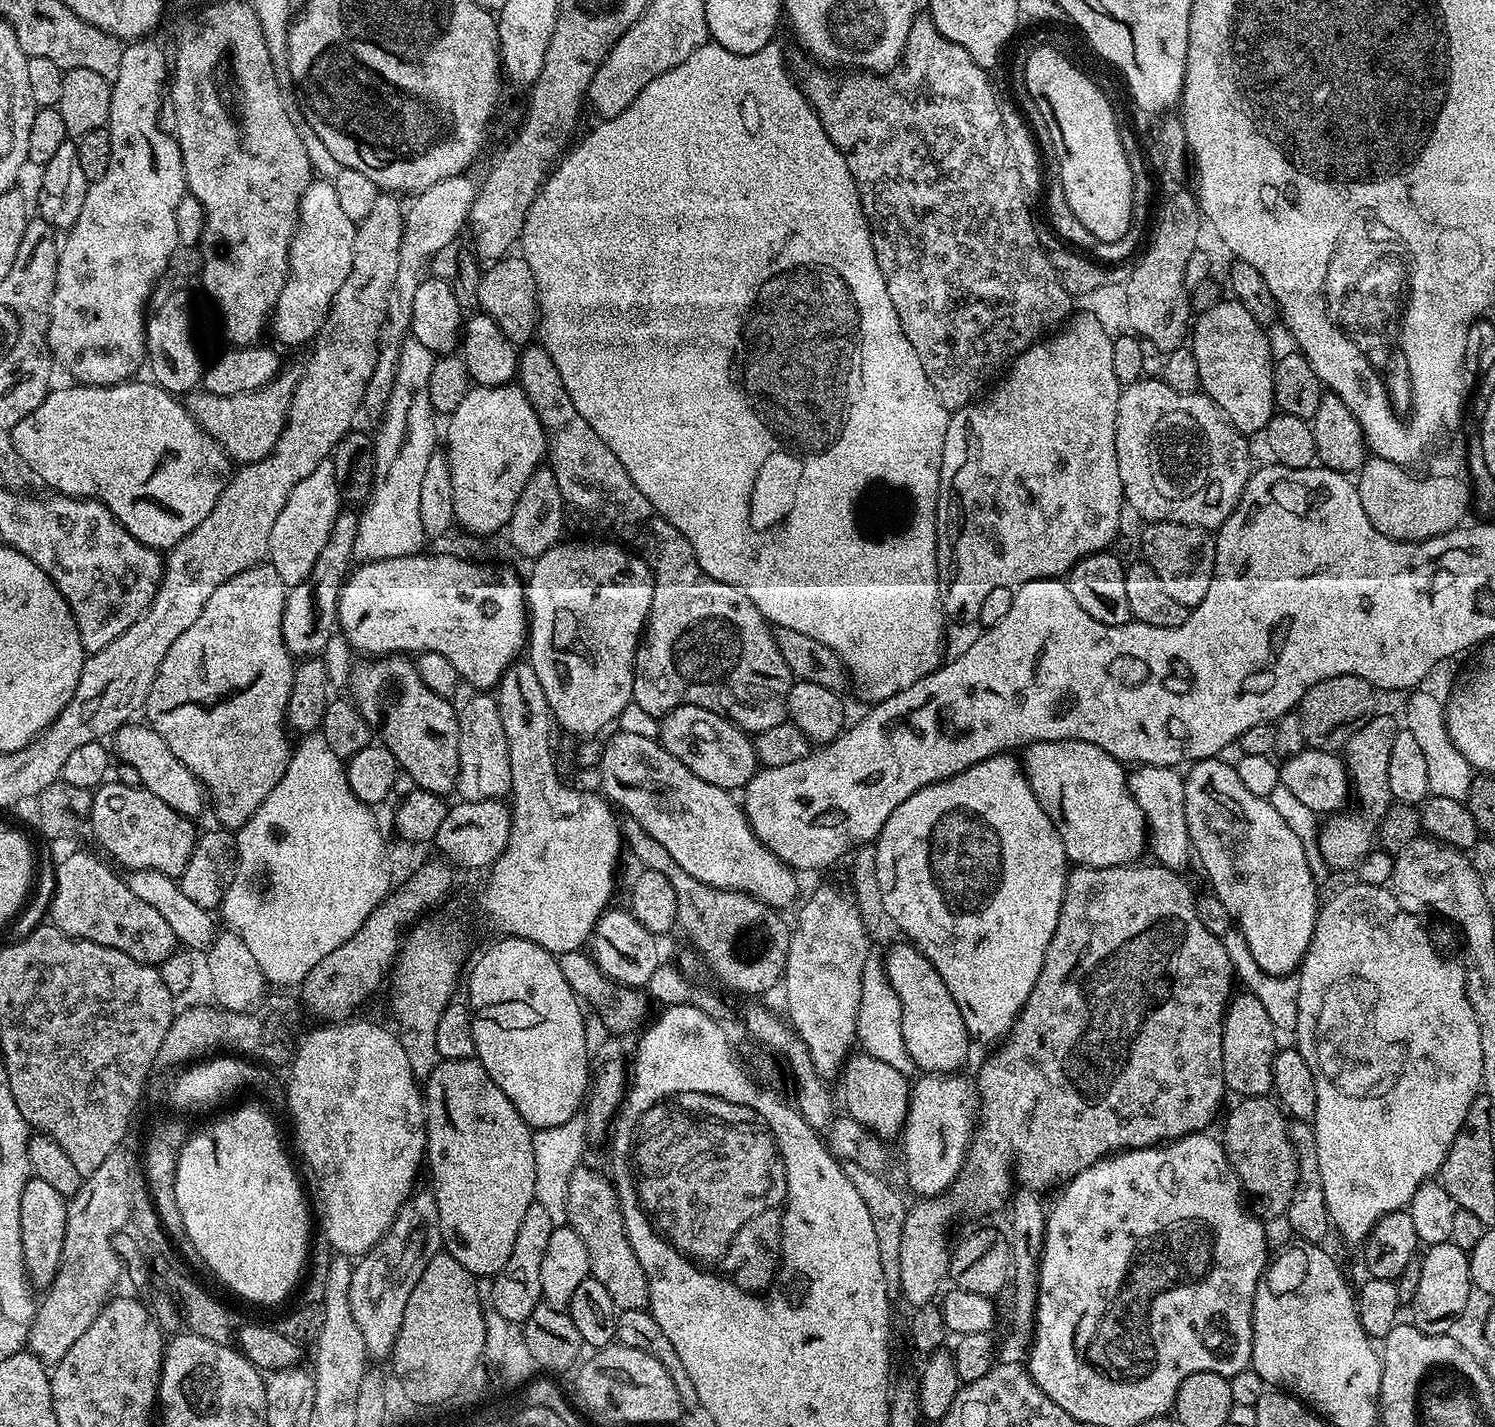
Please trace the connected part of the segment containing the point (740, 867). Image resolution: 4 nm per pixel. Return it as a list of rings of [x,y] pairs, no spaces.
[[[617,731],[615,735],[609,738],[608,745],[603,745],[600,754],[599,787],[603,795],[621,813],[628,812],[624,814],[636,820],[646,830],[646,834],[650,834],[650,838],[656,839],[670,854],[670,858],[674,858],[674,862],[678,862],[678,866],[682,866],[682,870],[690,874],[690,878],[698,878],[698,882],[706,882],[708,886],[722,890],[746,892],[755,900],[777,910],[784,910],[787,904],[797,903],[796,895],[800,892],[800,884],[796,881],[797,873],[756,837],[741,801],[737,797],[735,800],[732,797],[735,795],[729,789],[702,782],[698,774],[691,772],[686,765],[678,762],[678,758],[674,758],[674,754],[661,746],[659,739],[621,731]]]

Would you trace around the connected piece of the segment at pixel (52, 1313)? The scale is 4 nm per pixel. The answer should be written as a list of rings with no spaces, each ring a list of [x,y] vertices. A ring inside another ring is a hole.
[[[118,1155],[109,1156],[96,1175],[81,1183],[79,1190],[67,1201],[67,1205],[66,1238],[60,1265],[56,1277],[43,1293],[44,1300],[42,1296],[39,1301],[36,1316],[28,1325],[27,1351],[39,1356],[46,1366],[55,1366],[64,1357],[66,1350],[70,1350],[70,1346],[74,1346],[74,1342],[78,1342],[78,1338],[82,1338],[82,1334],[90,1330],[94,1318],[98,1318],[104,1305],[117,1291],[115,1288],[120,1276],[122,1280],[122,1257],[116,1253],[114,1237],[129,1227],[132,1218],[132,1198],[127,1193],[127,1164],[124,1158]]]

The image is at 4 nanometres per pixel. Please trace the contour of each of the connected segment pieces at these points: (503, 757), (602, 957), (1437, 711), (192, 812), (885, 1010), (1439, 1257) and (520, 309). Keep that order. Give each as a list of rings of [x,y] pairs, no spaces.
[[[476,694],[466,706],[458,710],[460,717],[460,737],[458,738],[458,778],[455,791],[460,800],[498,800],[507,797],[512,790],[510,778],[510,754],[506,734],[502,730],[500,707],[496,705],[495,695]]]
[[[613,907],[605,910],[590,937],[590,956],[605,975],[629,988],[643,989],[651,975],[661,967],[657,937],[642,922],[632,917],[631,911]]]
[[[1416,690],[1411,693],[1412,696],[1408,700],[1408,705],[1404,708],[1404,720],[1406,723],[1406,731],[1414,734],[1414,739],[1422,749],[1422,755],[1426,758],[1426,767],[1430,778],[1429,793],[1438,798],[1454,798],[1455,800],[1467,801],[1470,794],[1470,786],[1472,785],[1472,777],[1474,770],[1470,766],[1470,762],[1466,762],[1462,758],[1462,754],[1458,754],[1458,746],[1454,746],[1454,742],[1450,742],[1450,734],[1446,726],[1446,718],[1444,717],[1444,704],[1432,692],[1420,692],[1424,690]]]
[[[141,722],[141,724],[136,723],[123,724],[111,737],[110,748],[114,753],[115,759],[117,756],[117,761],[120,764],[134,766],[134,770],[138,770],[138,773],[141,774],[143,787],[148,788],[150,794],[162,798],[162,802],[166,802],[166,806],[170,806],[178,814],[196,818],[196,815],[203,808],[206,808],[206,789],[204,785],[177,758],[174,750],[170,750],[170,746],[166,746],[166,742],[151,726],[144,722]]]
[[[876,954],[869,955],[862,970],[862,998],[858,1002],[856,1038],[859,1047],[874,1058],[878,1058],[878,1062],[887,1062],[894,1066],[894,1070],[905,1074],[917,1071],[916,1063],[906,1050],[906,1042],[902,1042],[902,1006],[898,1002],[898,994],[884,973],[883,959]]]
[[[1450,1242],[1433,1244],[1422,1256],[1422,1278],[1419,1279],[1417,1293],[1410,1305],[1411,1323],[1426,1334],[1443,1336],[1451,1333],[1452,1323],[1468,1308],[1468,1299],[1474,1296],[1468,1253]]]
[[[509,254],[489,263],[481,271],[476,303],[483,315],[498,322],[498,326],[508,335],[512,344],[527,346],[533,343],[538,332],[536,283],[534,282],[534,274],[524,261],[523,255]]]

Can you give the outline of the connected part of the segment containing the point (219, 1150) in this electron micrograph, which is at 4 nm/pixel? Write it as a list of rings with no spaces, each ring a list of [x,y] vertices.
[[[244,1104],[198,1129],[193,1136],[191,1133],[176,1153],[174,1198],[178,1198],[182,1226],[186,1226],[197,1257],[204,1259],[209,1270],[244,1300],[280,1304],[299,1282],[308,1256],[308,1204],[292,1169],[292,1160],[284,1153],[280,1132],[272,1121],[273,1113],[265,1111],[256,1104]]]

